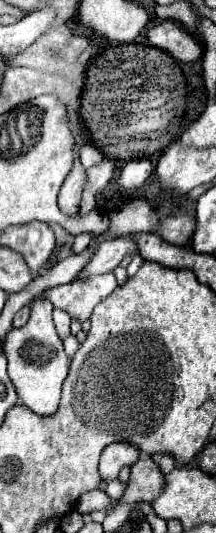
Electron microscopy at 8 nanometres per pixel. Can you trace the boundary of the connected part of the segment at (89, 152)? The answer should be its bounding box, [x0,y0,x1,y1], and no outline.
[81,143,103,169]

